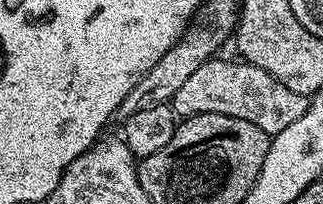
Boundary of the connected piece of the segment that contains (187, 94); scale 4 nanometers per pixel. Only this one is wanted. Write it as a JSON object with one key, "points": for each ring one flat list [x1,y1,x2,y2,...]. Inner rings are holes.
{"points":[[211,58,199,66,186,79,184,86,176,90,172,107,179,117,185,118,196,114,228,114,228,118,240,118,244,122,252,122,252,126,260,126,260,130,271,134,284,130,304,114,307,97,296,94,296,90,288,90,268,70,260,70,260,66,234,60,218,60]]}

